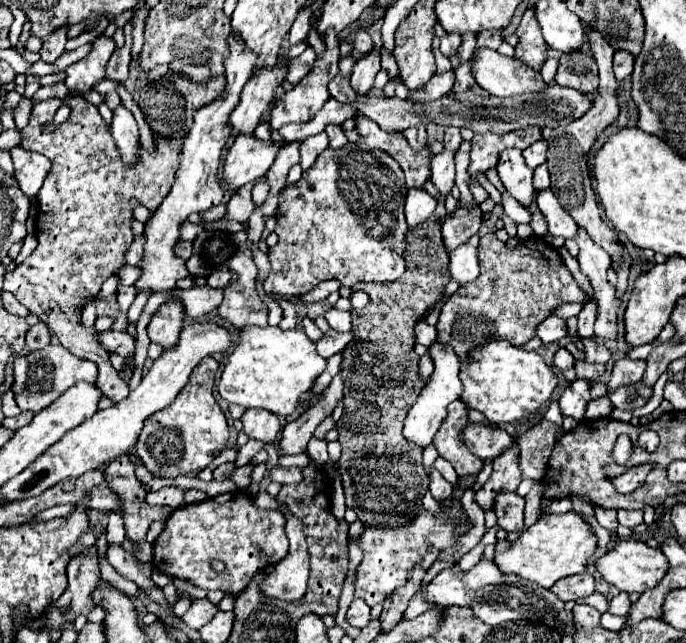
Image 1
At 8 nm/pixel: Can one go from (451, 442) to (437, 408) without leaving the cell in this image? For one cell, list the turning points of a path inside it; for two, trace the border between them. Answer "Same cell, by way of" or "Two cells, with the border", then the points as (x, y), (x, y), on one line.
Two cells, with the border (432, 444), (437, 431), (447, 418), (448, 406), (453, 401), (461, 398)

